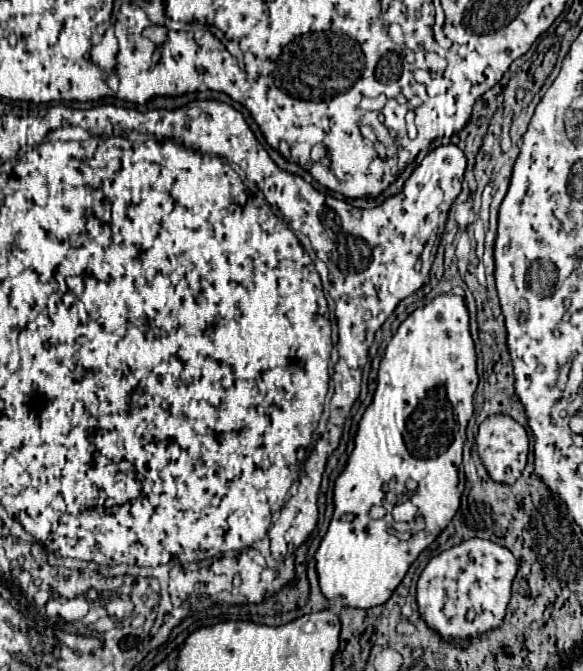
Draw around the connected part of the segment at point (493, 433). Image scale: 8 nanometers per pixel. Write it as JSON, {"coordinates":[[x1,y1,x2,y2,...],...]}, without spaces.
{"coordinates":[[504,414,488,416,480,424,480,430,478,430,478,436,476,436,476,444,478,444,478,454,480,454,488,474,492,476,492,480,514,484,520,478,522,470,526,468,530,440,528,440,528,434,526,434,524,426,520,426,514,418,504,416]]}

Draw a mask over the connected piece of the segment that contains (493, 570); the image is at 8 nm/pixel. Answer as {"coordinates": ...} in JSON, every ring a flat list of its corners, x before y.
{"coordinates":[[470,538,428,562,418,580,418,608,430,628,454,644,466,646,466,638,500,626,514,576,510,550,484,538]]}

